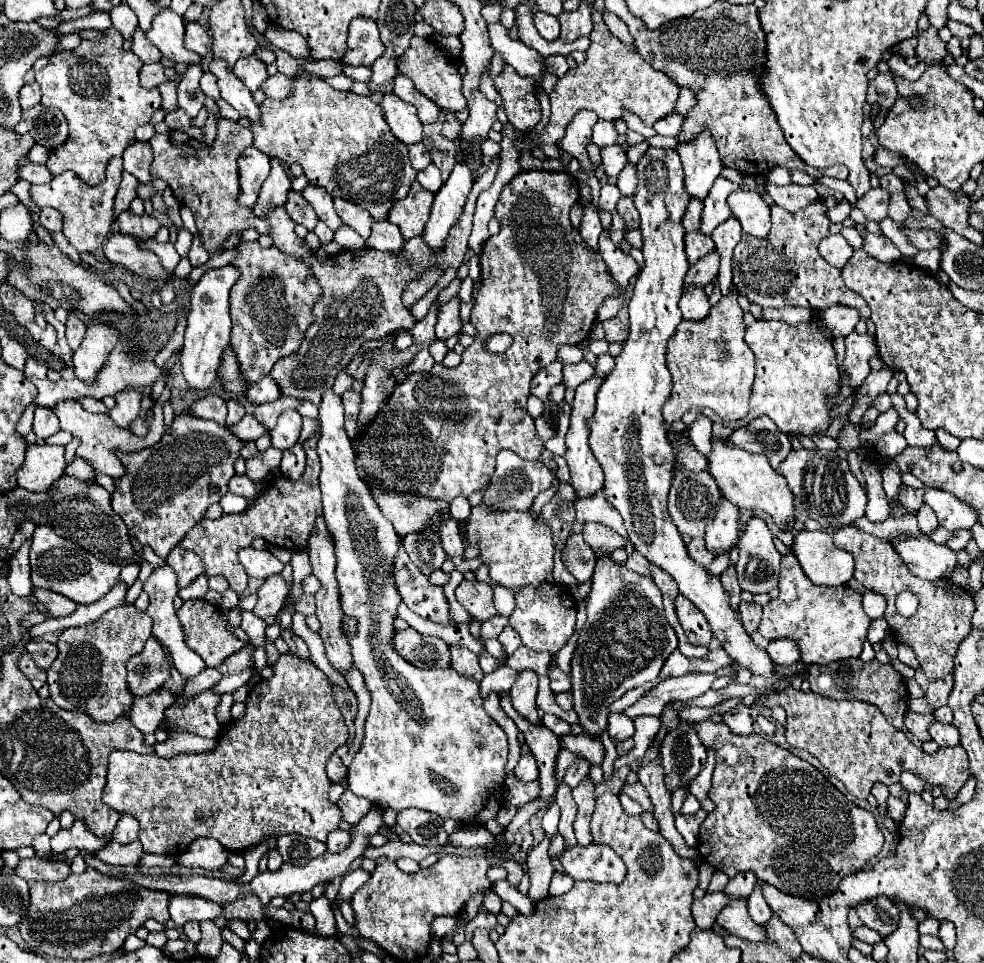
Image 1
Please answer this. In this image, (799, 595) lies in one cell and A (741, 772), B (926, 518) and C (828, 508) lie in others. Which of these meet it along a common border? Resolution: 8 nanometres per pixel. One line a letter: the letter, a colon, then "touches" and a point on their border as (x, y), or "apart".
A: apart
B: apart
C: apart

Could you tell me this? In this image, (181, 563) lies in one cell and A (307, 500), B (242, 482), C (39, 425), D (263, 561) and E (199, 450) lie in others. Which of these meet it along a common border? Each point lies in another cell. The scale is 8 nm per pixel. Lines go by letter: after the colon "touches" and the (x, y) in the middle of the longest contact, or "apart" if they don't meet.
A: touches (196, 555)
B: apart
C: apart
D: apart
E: touches (171, 549)

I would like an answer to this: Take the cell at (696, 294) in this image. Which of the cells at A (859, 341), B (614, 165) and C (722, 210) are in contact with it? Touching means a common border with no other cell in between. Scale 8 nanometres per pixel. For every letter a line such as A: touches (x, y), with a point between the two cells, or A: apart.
A: apart
B: apart
C: apart

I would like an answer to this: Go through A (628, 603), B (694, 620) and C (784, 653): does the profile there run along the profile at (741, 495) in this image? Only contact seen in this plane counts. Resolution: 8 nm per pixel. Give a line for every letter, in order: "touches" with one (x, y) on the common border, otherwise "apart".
A: apart
B: apart
C: apart

